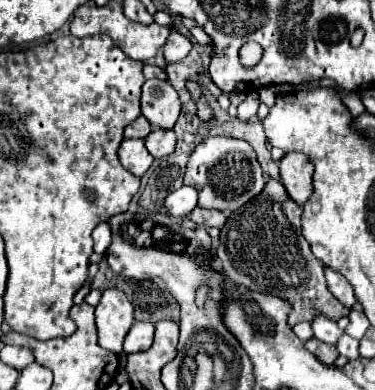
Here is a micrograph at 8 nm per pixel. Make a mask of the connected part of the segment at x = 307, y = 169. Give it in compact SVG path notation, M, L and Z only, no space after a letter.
M289 152L279 162L281 182L287 194L303 206L313 194L313 164L301 152Z

